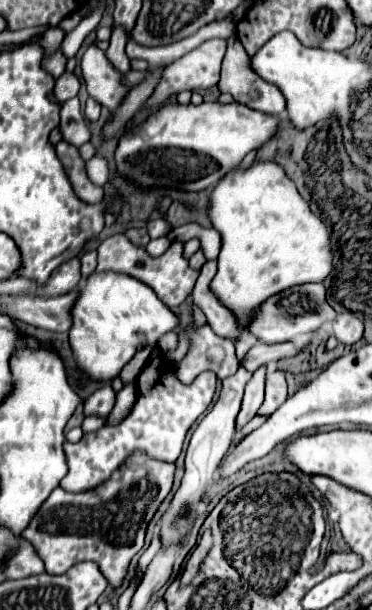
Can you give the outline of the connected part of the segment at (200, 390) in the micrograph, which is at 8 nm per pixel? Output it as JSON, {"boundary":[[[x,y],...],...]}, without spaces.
{"boundary":[[[150,356],[148,364],[138,376],[138,400],[132,414],[118,426],[104,426],[96,432],[86,432],[78,442],[66,442],[64,452],[68,460],[68,474],[60,486],[68,492],[92,490],[118,470],[124,458],[134,450],[144,450],[156,460],[176,462],[190,426],[210,406],[216,390],[216,374],[202,372],[192,384],[180,384],[172,366],[168,368],[162,358]]]}

